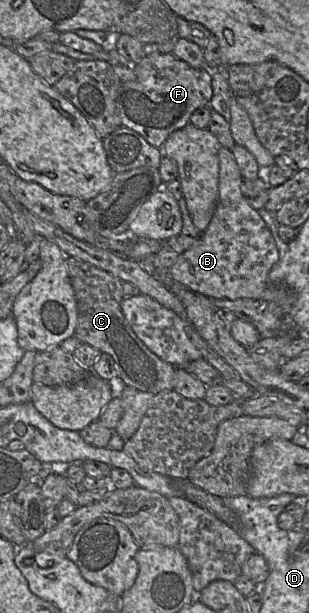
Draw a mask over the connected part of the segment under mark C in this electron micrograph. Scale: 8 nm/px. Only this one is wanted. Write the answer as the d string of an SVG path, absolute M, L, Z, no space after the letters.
M66 257L66 267L77 303L75 336L101 353L110 355L123 386L154 395L173 390L175 367L152 353L136 336L121 310L122 281L110 273L80 260Z

